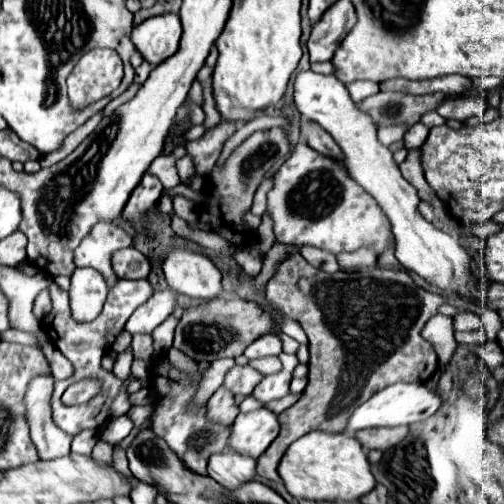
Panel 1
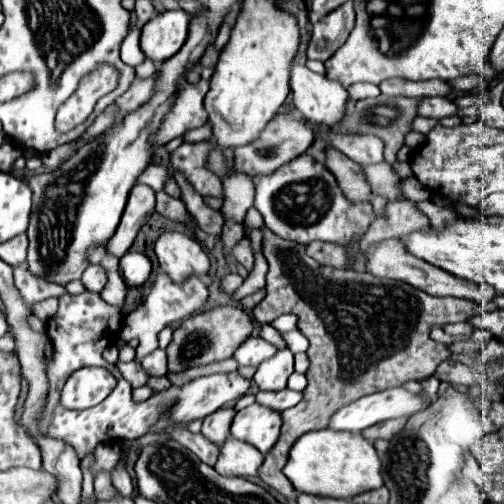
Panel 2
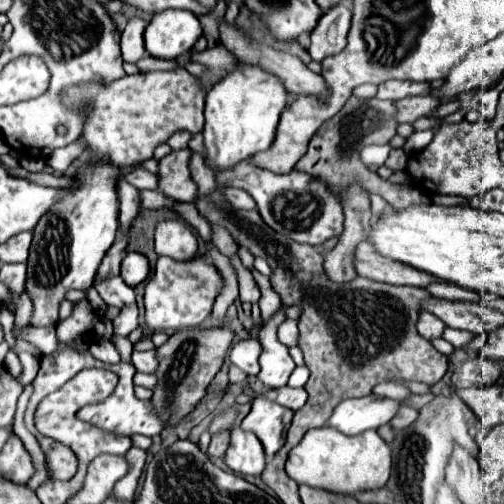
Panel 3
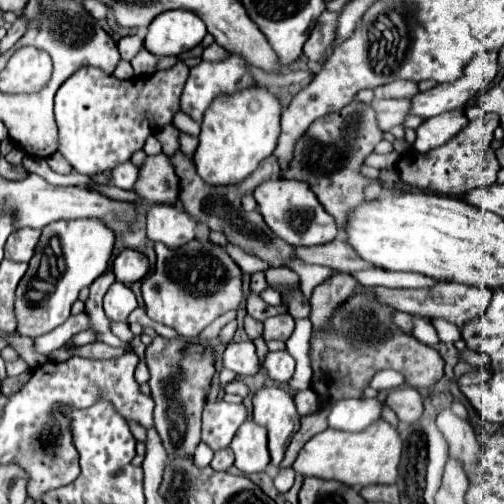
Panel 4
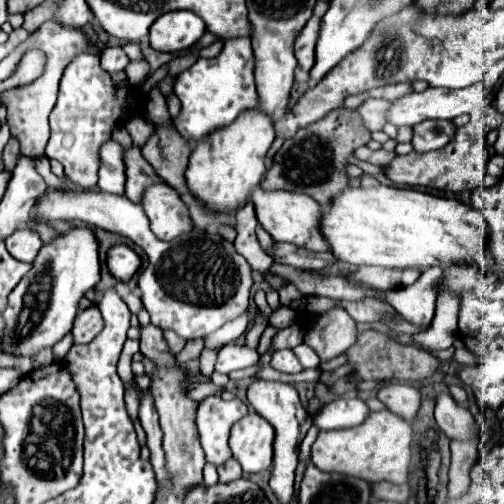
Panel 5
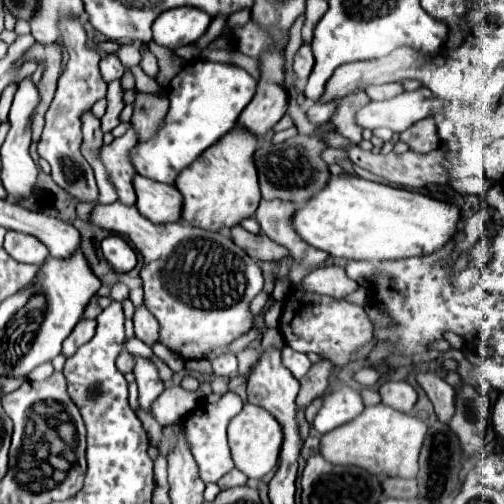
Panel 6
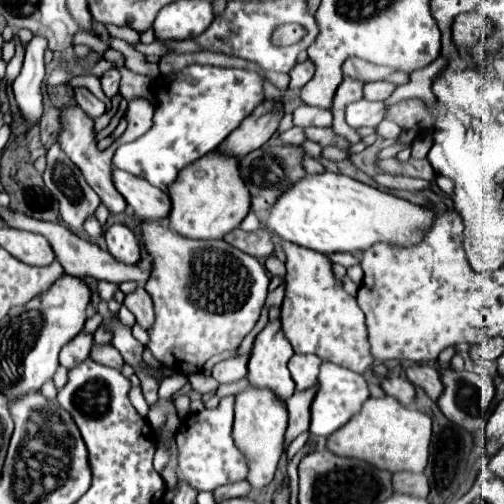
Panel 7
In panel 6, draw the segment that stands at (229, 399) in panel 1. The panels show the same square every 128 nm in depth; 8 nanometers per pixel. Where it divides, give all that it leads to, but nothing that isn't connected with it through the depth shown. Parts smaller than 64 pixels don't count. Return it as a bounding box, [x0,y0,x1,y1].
[218,470,246,490]

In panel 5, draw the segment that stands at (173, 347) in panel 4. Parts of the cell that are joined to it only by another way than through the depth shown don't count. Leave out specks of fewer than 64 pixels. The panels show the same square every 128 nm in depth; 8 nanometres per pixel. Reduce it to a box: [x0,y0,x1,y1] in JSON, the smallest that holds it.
[140,324,206,496]

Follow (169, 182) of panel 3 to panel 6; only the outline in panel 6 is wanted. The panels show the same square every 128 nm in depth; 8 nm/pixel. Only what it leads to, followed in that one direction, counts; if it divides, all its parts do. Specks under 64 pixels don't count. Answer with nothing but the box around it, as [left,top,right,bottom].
[98,128,138,206]

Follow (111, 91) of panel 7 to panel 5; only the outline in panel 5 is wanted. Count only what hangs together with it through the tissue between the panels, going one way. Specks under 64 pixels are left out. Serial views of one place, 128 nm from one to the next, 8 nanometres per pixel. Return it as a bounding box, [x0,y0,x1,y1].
[102,46,128,74]

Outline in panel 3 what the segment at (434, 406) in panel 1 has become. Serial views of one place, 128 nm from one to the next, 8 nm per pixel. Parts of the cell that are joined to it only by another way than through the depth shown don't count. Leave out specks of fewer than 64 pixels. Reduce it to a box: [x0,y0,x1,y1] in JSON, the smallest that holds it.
[328,394,398,434]

